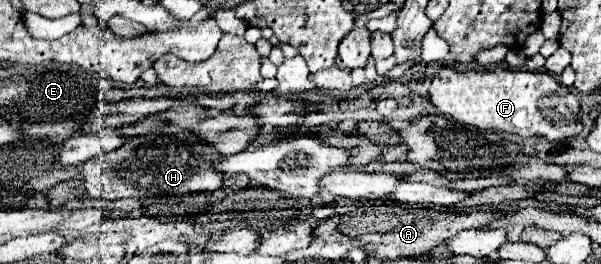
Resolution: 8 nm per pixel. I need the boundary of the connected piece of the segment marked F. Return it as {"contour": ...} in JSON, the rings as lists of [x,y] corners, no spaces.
{"contour":[[[441,65],[431,79],[429,101],[443,115],[477,129],[507,131],[521,137],[543,135],[549,141],[579,135],[583,129],[577,97],[545,71],[507,67],[457,71],[451,65]]]}

